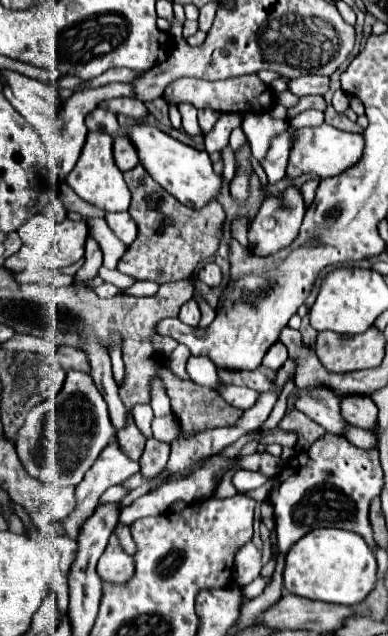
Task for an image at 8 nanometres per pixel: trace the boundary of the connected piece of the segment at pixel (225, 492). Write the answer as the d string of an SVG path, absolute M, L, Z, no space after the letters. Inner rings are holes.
M236 467L236 468L233 468L232 470L229 470L223 477L218 489L217 489L217 492L216 492L216 495L215 495L215 498L220 498L220 499L224 499L224 498L229 498L229 497L232 497L234 495L237 494L237 490L236 488L233 486L232 484L232 476L238 471L238 470L241 470L240 468Z

